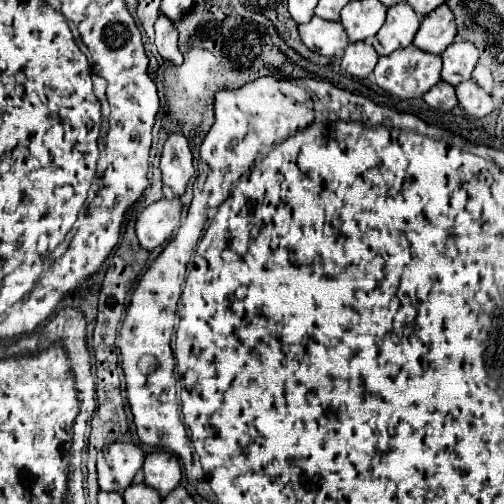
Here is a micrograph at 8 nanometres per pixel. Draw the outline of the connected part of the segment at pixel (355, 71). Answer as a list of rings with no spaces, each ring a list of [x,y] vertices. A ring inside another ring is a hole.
[[[351,42],[345,48],[341,68],[347,70],[355,78],[367,78],[373,72],[377,60],[379,56],[369,42]]]

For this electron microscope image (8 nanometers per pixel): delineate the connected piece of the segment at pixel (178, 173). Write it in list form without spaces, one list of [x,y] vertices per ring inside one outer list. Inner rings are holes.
[[[171,132],[165,140],[161,154],[161,172],[163,184],[173,190],[175,196],[183,196],[189,178],[193,176],[193,156],[189,142],[183,134]]]

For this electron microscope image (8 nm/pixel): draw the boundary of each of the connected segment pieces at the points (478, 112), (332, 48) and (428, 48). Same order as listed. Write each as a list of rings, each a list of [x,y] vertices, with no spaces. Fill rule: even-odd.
[[[465,80],[465,82],[457,84],[457,98],[459,98],[459,104],[471,116],[477,116],[477,118],[487,116],[495,108],[491,96],[473,80]]]
[[[313,16],[307,24],[299,24],[299,34],[305,46],[323,56],[343,56],[343,48],[349,44],[341,22],[327,22]]]
[[[441,4],[441,8],[435,8],[433,12],[429,12],[429,16],[423,18],[413,44],[417,44],[417,48],[425,52],[443,54],[445,48],[453,42],[455,34],[457,34],[455,16],[447,4]]]

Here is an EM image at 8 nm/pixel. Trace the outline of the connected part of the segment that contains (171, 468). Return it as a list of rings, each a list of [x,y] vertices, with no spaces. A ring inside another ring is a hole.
[[[165,450],[147,454],[143,472],[145,472],[145,484],[155,488],[161,496],[167,496],[171,490],[175,490],[181,480],[179,458]]]

